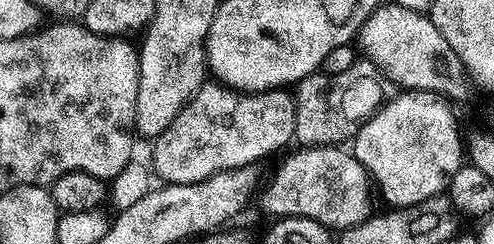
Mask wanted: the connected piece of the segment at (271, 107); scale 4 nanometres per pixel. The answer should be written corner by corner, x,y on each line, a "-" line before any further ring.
207,82
176,114
172,126
153,137
152,172
167,184
195,184
217,172
257,165
258,160
293,140
294,97
289,91
272,88
269,92
243,94
224,84

